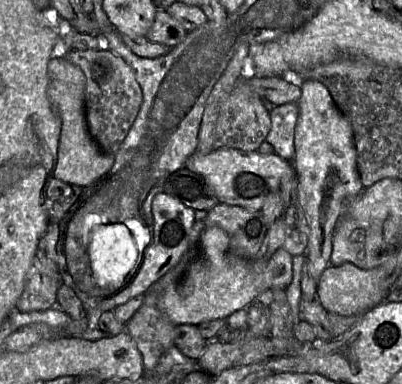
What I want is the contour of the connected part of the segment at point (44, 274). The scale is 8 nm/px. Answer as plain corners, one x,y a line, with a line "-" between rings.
36,254
16,309
21,312
32,312
58,306
57,293
62,281
59,269
44,267

